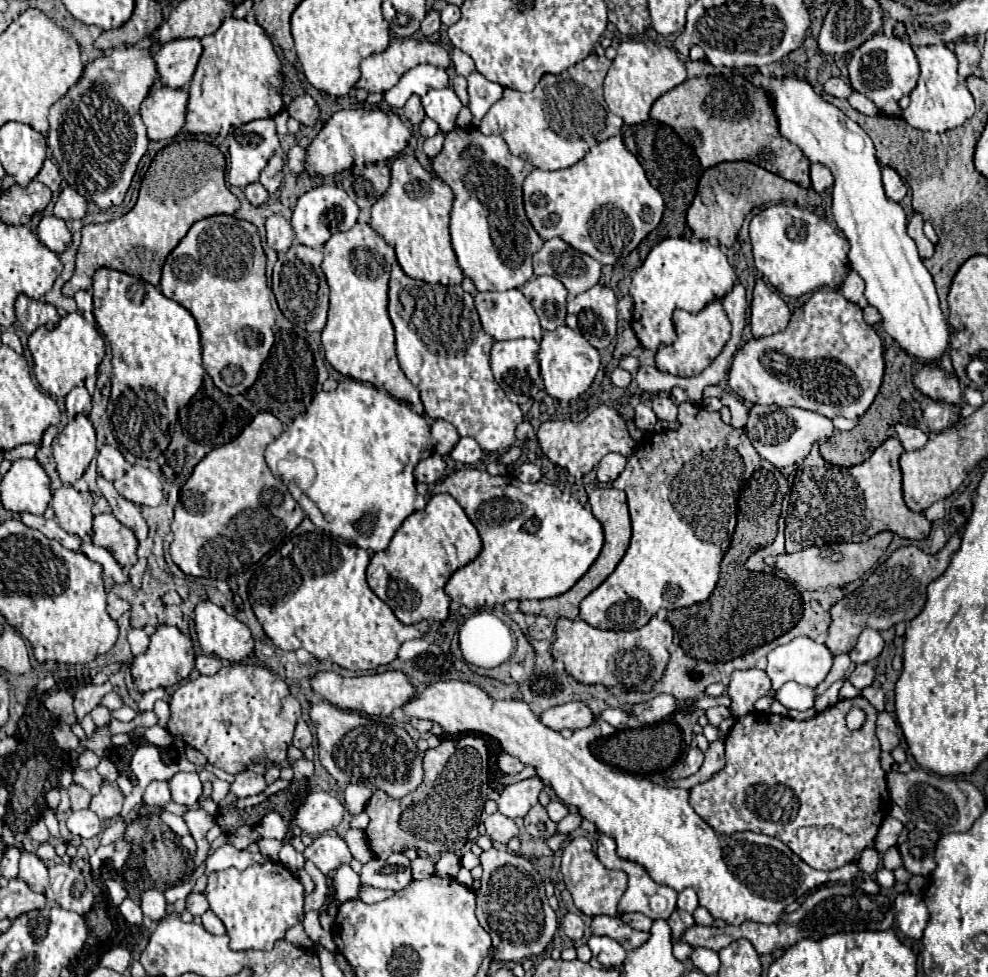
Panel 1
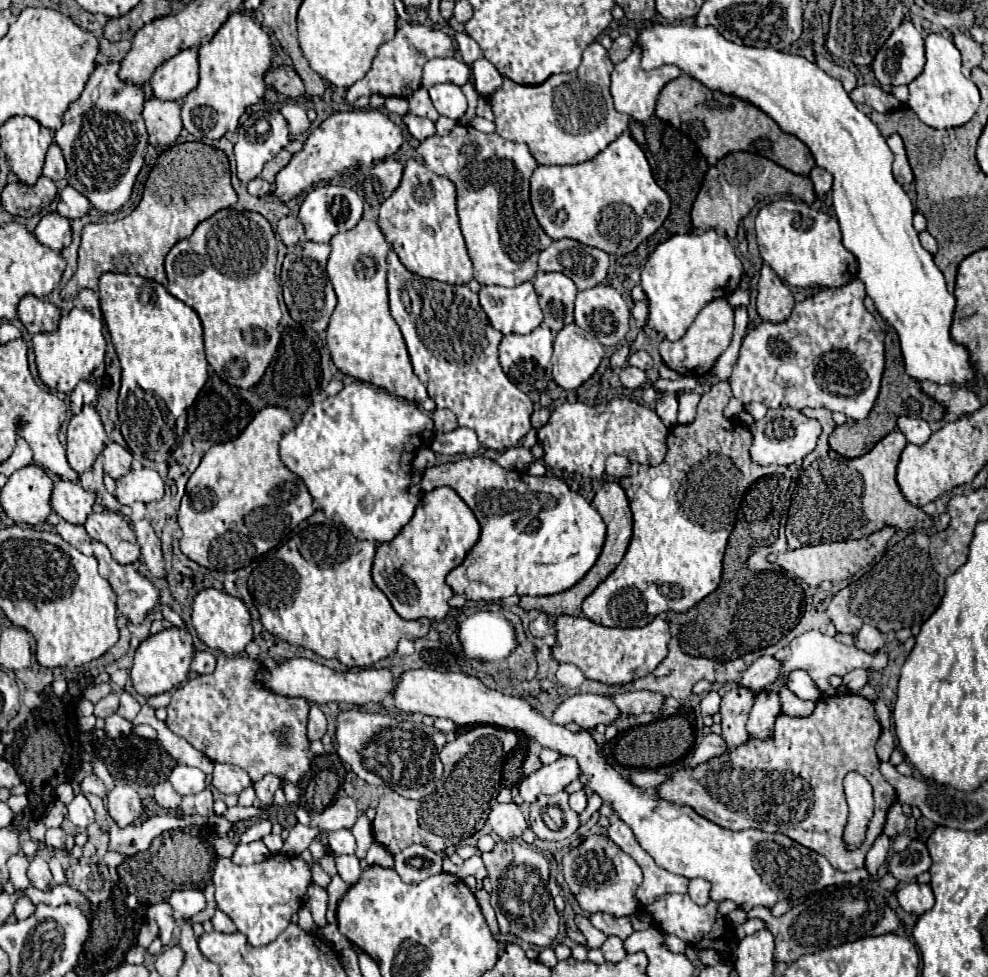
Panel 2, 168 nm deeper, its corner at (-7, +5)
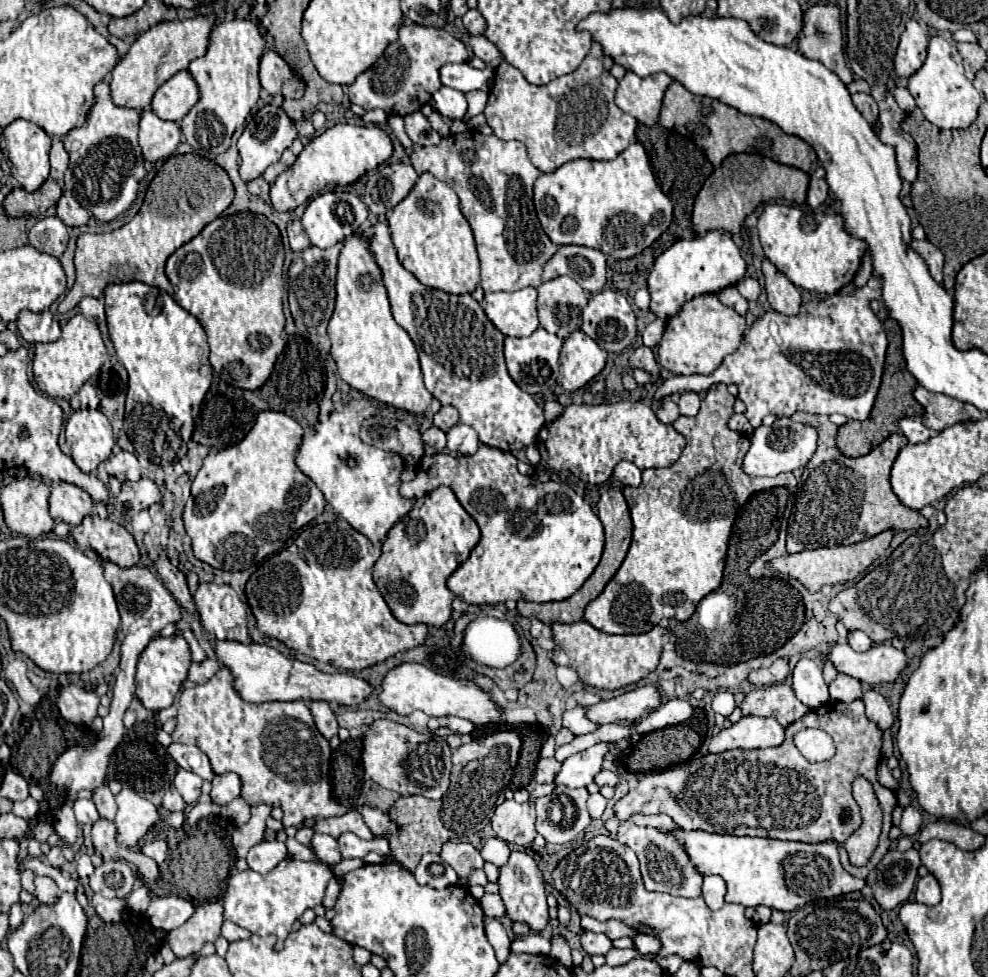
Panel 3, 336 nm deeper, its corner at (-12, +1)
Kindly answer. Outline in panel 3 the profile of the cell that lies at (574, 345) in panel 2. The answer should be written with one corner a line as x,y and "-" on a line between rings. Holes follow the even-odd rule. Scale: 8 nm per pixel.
573,332
561,350
561,386
565,390
583,388
605,368
607,352
585,332

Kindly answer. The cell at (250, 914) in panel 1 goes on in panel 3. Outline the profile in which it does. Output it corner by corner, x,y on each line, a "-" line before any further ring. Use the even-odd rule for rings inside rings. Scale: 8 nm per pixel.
287,858
277,868
273,868
267,874
259,874
253,870
231,870
231,876
227,880
227,892
223,896
223,916
237,926
247,928
253,934
267,936
275,934
279,942
283,942
293,922
307,910
321,904
325,888
329,880
333,878
333,872
321,864
321,862
301,862

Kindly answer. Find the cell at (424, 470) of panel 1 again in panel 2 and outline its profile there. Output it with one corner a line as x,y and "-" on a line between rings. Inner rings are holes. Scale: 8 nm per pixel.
420,448
416,452
416,458
414,458
414,470
426,470
426,468
432,468
436,466
436,454
430,450
430,448

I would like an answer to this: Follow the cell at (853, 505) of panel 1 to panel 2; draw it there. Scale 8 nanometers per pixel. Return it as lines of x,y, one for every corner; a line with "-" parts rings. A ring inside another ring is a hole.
802,410
804,414
820,420
822,434
818,446
804,458
796,488
792,492
792,506
788,510
786,538
788,548
812,546
822,542
838,542
850,538
864,538
884,526
900,530
926,530
932,526
932,518
918,506
912,506
896,482
896,468
900,454
908,440
900,430
882,438
868,454
860,458
844,458
828,446
828,436
834,430
830,410

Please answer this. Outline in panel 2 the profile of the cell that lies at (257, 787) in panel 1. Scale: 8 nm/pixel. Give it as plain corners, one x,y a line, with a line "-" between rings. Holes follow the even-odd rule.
216,762
214,774
212,774
212,786
216,786
222,794
240,794
242,788
252,786
252,780
248,772
244,772
242,768

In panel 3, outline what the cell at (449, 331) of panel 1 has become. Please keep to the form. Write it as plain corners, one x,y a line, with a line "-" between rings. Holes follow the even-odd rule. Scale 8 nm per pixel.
375,222
361,230
361,236
369,242
369,250
383,272
393,318
405,328
419,352
425,388
441,404
455,406
461,422
473,426
483,444
509,452
519,452
533,444
545,424
543,410
511,380
503,358
505,336
491,324
479,302
469,294
453,296
423,286
397,260
387,222

